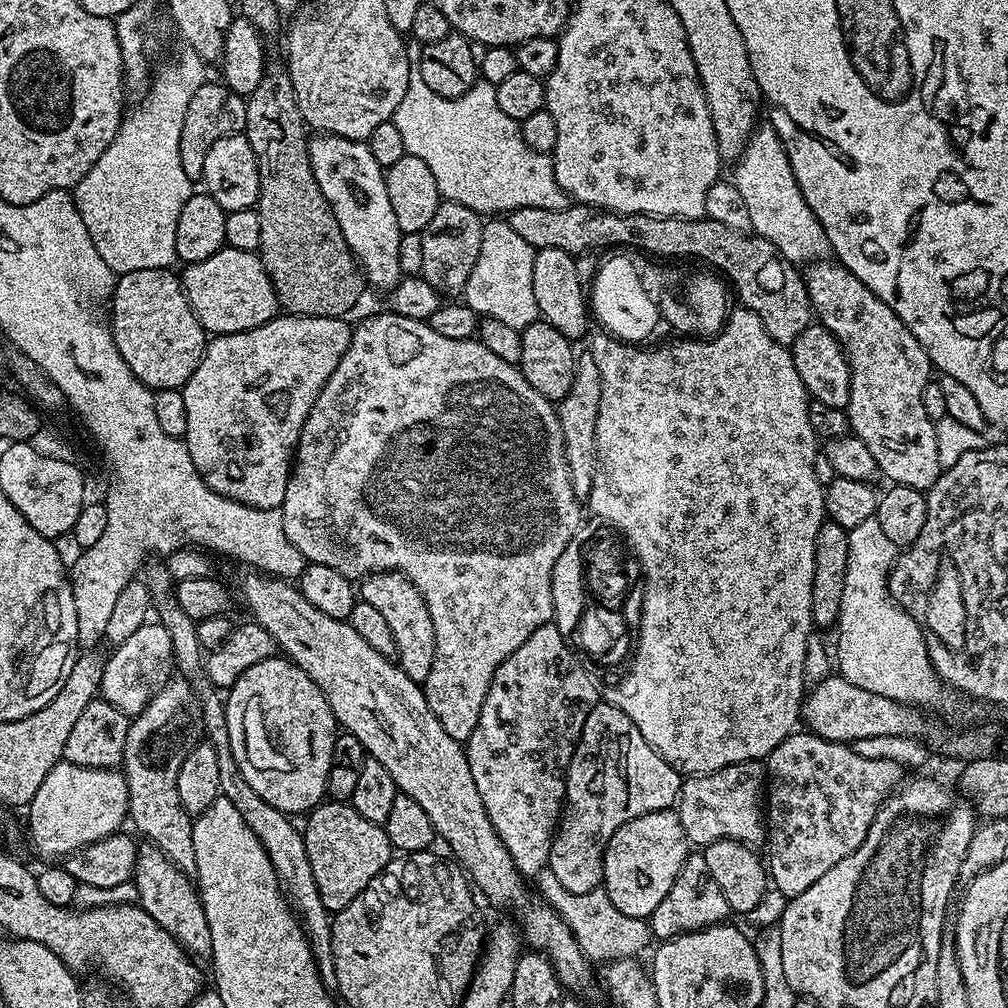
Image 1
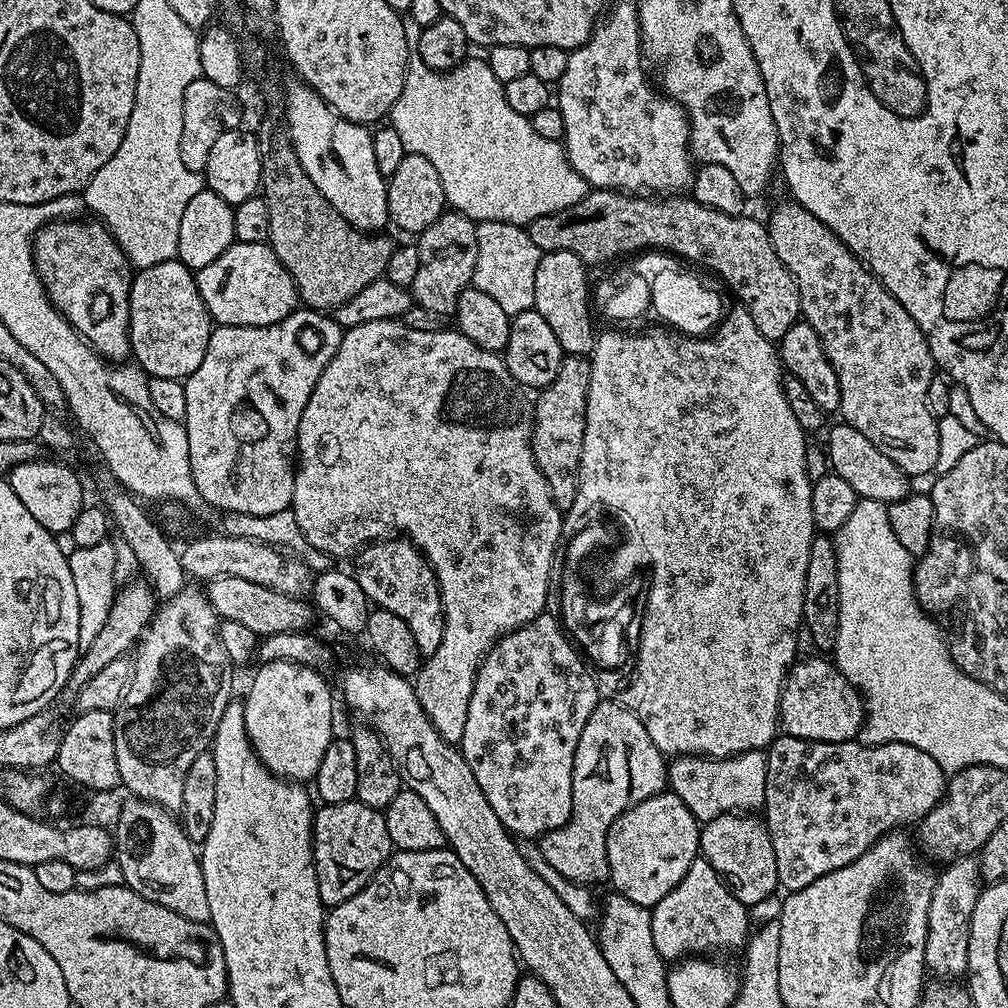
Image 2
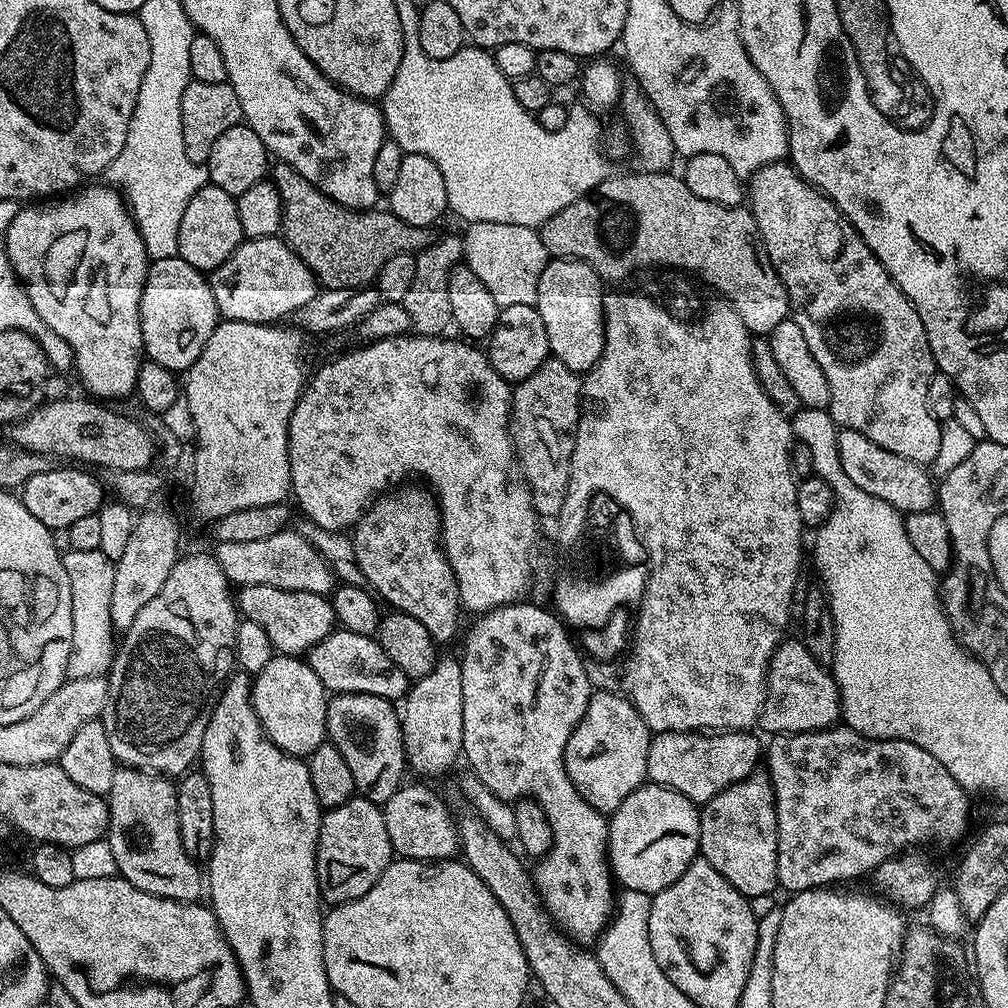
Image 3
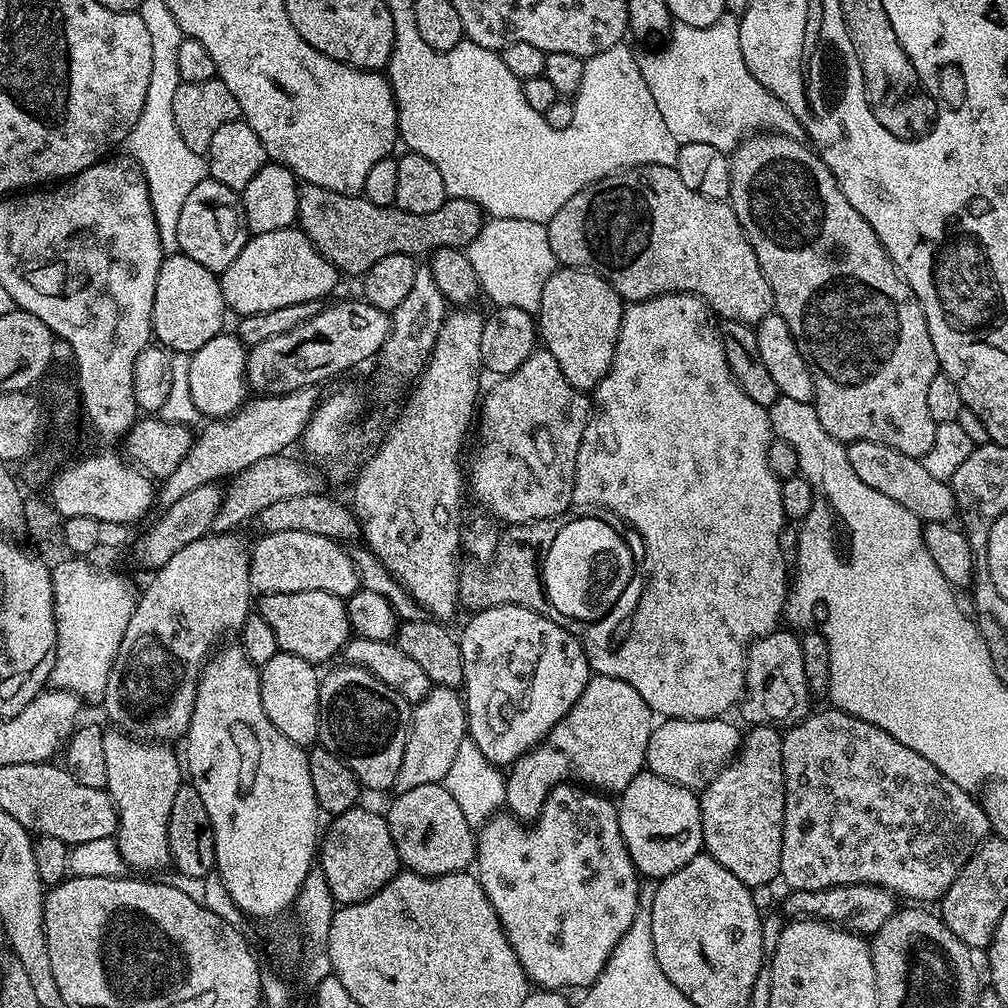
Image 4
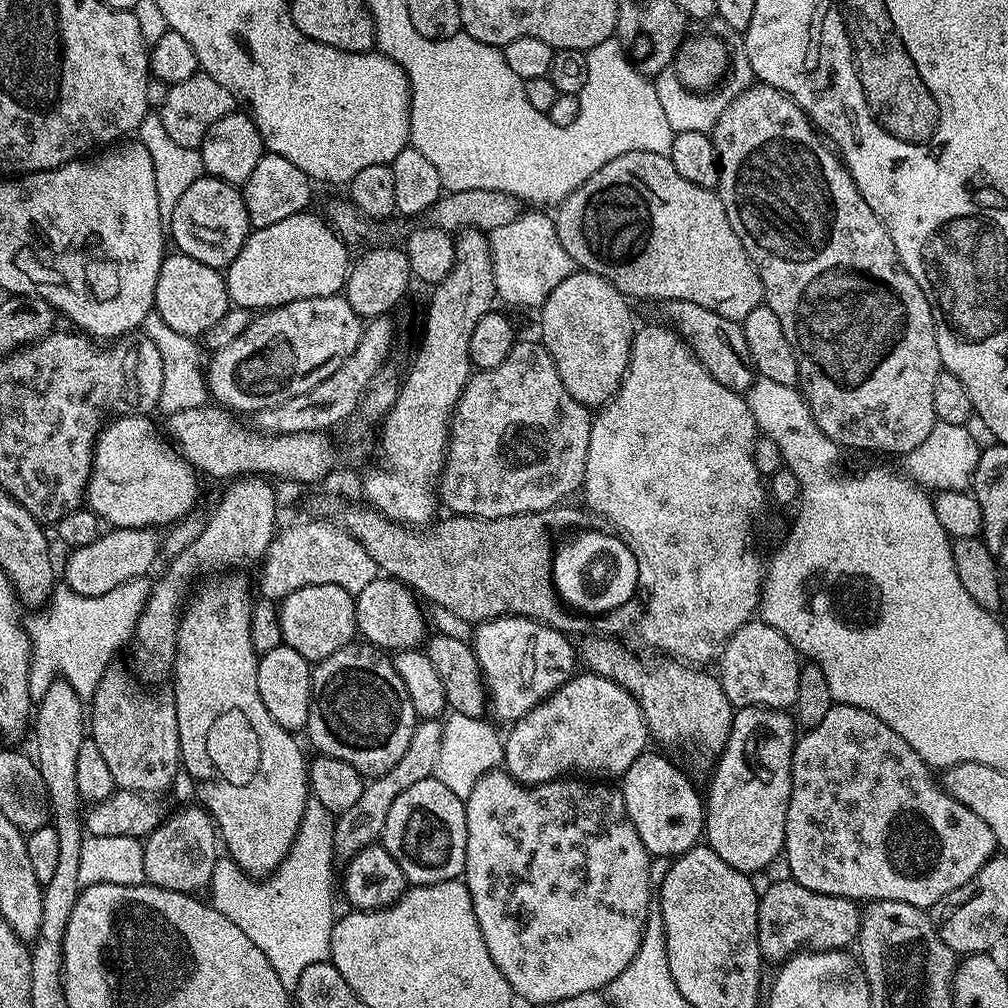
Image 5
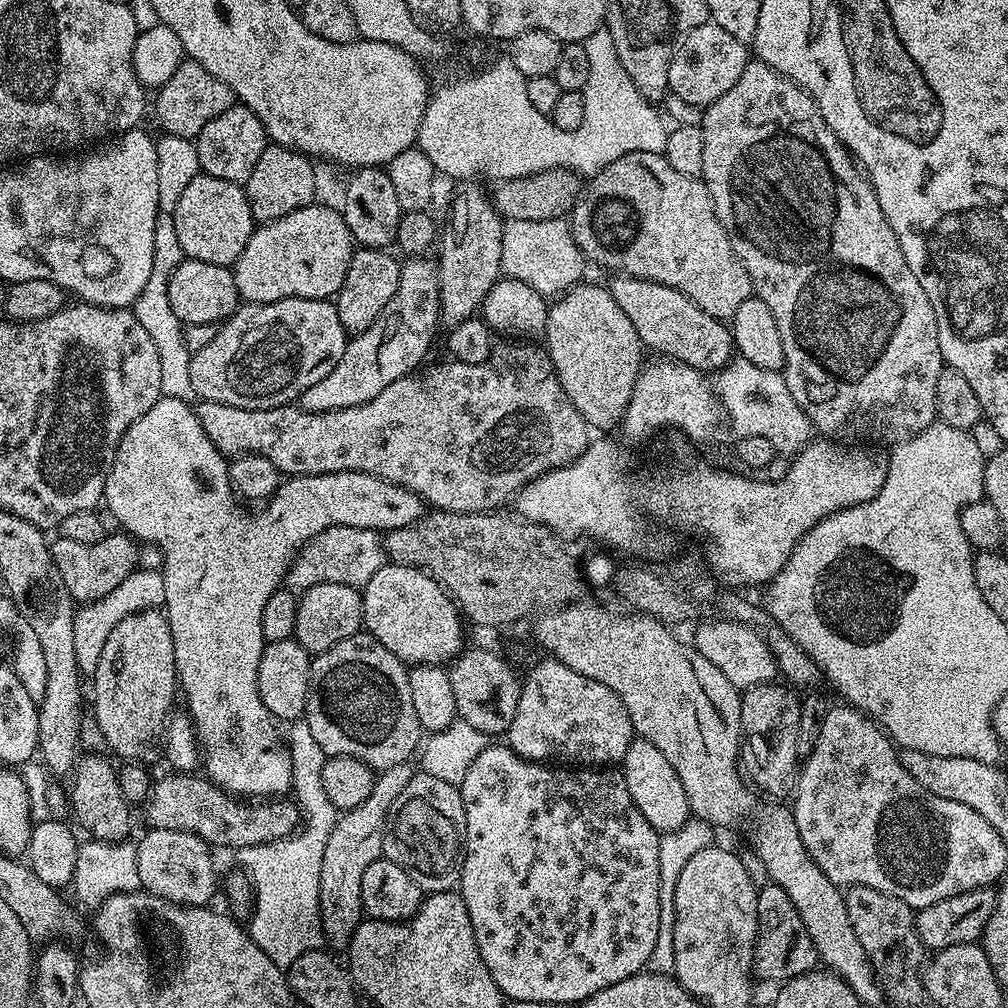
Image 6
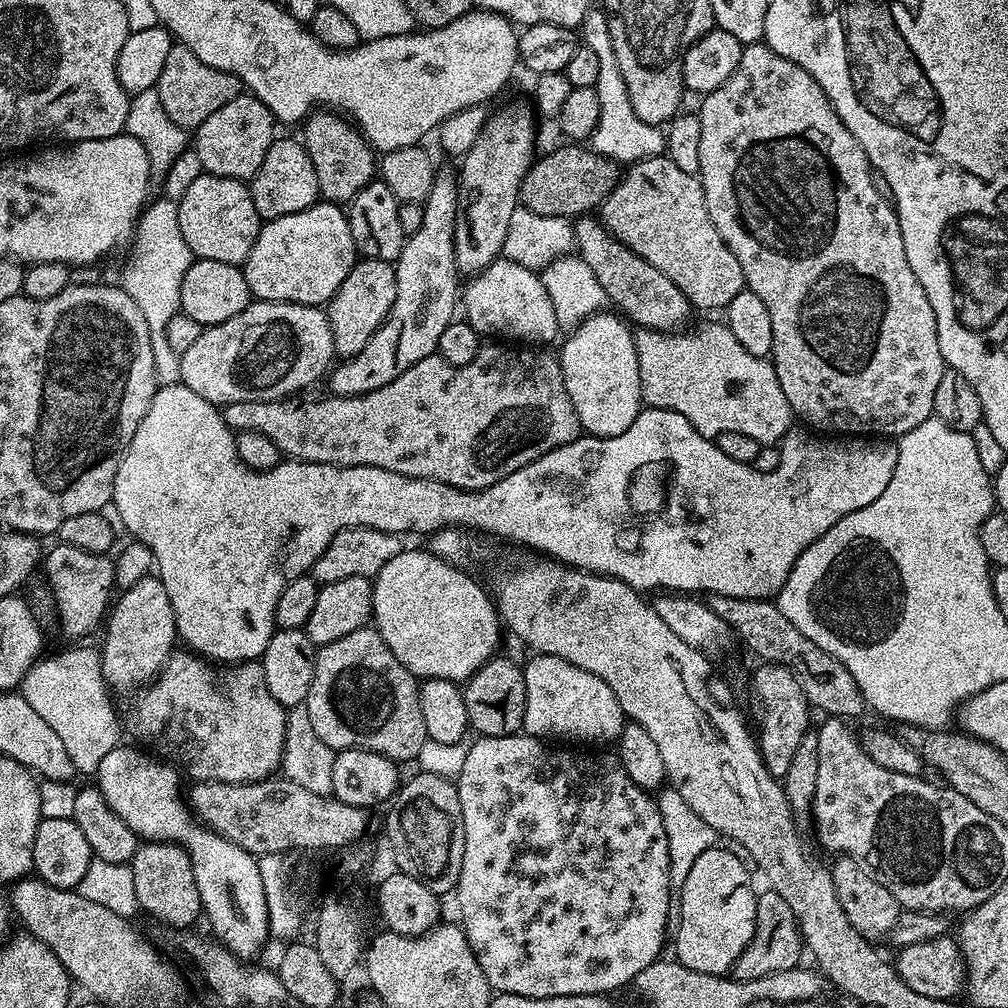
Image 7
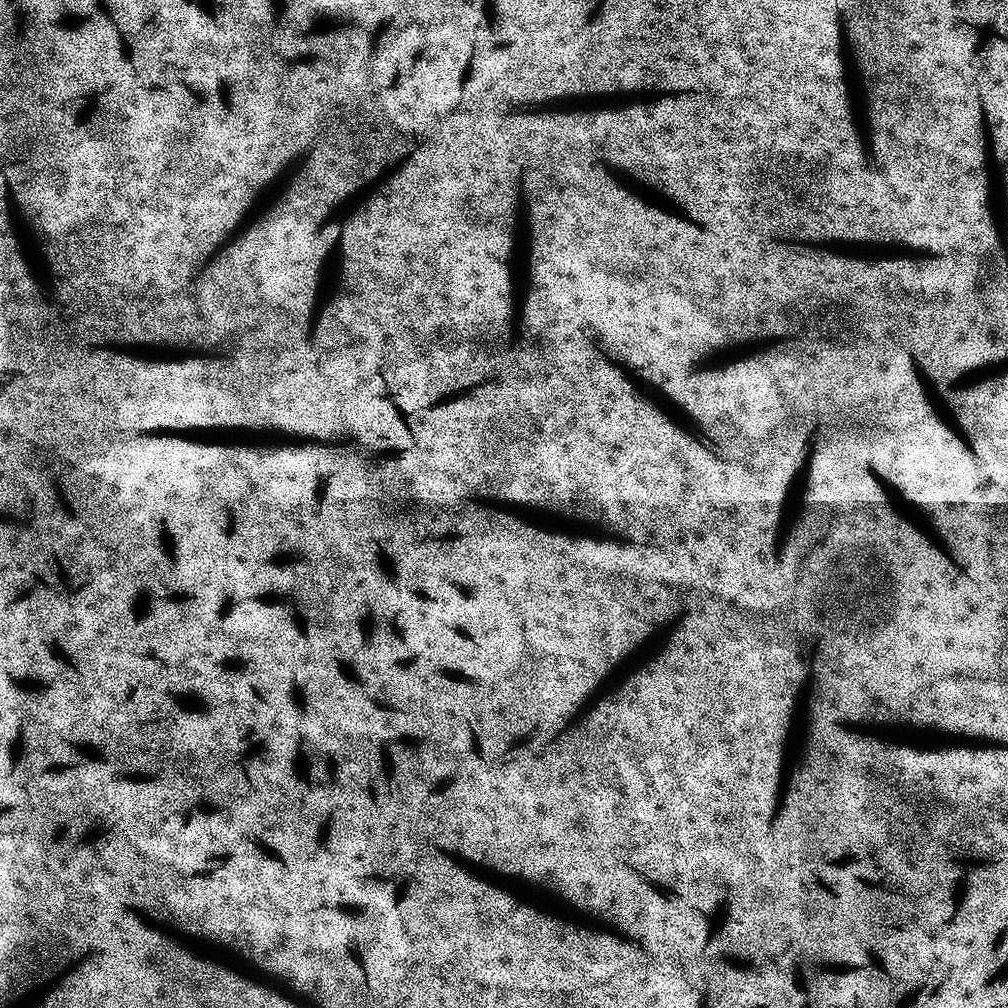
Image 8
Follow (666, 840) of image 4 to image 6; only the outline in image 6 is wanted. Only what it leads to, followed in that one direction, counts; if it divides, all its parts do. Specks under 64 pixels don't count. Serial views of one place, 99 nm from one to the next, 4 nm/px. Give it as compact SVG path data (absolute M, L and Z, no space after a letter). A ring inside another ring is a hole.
M633 738L630 746L626 746L626 754L622 761L622 771L630 798L634 806L661 834L678 830L678 826L687 824L690 819L686 790L682 790L682 782L678 782L678 774L674 774L674 766L666 762L666 757L651 742Z

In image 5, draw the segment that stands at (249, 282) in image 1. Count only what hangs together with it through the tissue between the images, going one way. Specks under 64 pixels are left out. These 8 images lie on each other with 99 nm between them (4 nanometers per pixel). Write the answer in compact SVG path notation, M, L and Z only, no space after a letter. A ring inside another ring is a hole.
M305 210L290 218L282 218L282 222L274 222L274 226L249 231L248 240L242 246L242 250L238 250L238 258L234 258L234 262L226 269L228 298L235 307L267 310L295 300L309 300L343 293L350 267L349 245L340 239L339 232L331 223L322 218L319 220L310 213L311 211Z

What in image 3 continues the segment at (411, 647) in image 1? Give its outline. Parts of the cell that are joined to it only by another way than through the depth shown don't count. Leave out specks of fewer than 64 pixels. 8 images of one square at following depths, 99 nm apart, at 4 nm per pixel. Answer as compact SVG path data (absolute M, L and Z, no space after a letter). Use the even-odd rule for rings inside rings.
M408 482L403 486L393 487L383 496L373 500L364 515L356 521L350 539L356 561L364 575L365 585L383 603L385 600L389 609L406 614L410 618L418 618L418 622L422 622L422 626L430 630L437 645L444 646L447 640L455 638L456 631L460 628L462 605L458 582L444 553L444 545L440 542L440 509L435 495L427 487L415 488L412 484L415 483Z

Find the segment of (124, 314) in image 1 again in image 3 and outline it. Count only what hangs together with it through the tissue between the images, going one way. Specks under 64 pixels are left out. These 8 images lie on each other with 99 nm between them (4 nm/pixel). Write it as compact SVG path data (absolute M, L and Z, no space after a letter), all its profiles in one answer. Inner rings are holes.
M179 254L149 263L140 299L140 325L144 356L151 363L166 366L166 370L177 374L187 373L202 354L220 319L212 285L205 273L190 266Z

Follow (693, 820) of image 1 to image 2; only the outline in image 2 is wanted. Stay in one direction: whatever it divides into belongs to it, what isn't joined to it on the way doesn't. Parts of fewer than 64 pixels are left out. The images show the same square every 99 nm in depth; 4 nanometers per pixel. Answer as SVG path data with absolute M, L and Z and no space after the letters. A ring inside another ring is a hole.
M763 751L743 752L737 756L727 756L721 760L713 760L711 756L677 756L668 764L667 787L694 814L694 818L701 822L707 822L729 814L752 814L764 807L764 795L766 794L766 770L768 769L768 757Z

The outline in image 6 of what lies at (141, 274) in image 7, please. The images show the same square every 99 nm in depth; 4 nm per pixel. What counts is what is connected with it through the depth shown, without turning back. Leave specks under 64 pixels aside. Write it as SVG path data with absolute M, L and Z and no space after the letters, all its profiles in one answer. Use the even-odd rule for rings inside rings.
M160 214L154 226L153 269L150 271L150 278L145 288L137 296L134 311L138 322L142 322L146 334L150 334L154 347L158 350L158 363L162 365L163 395L173 396L179 400L188 400L193 395L190 386L190 362L193 352L187 348L186 339L183 338L185 325L180 323L178 314L174 314L170 306L168 283L170 274L174 274L174 270L185 258L182 245L178 243L178 230L174 230L171 215Z

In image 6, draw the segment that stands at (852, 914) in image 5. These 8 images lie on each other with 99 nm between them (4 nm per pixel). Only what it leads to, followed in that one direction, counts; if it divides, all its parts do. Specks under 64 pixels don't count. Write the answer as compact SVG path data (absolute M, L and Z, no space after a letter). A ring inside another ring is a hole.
M769 883L765 888L757 891L756 897L758 898L758 922L756 945L752 955L753 973L764 980L783 982L813 971L818 964L816 947L810 934L806 934L806 926L794 902L790 902L786 890L782 890L777 884Z

